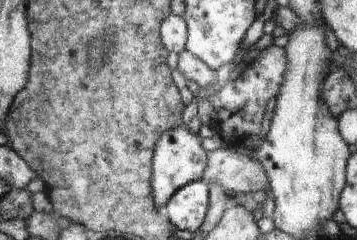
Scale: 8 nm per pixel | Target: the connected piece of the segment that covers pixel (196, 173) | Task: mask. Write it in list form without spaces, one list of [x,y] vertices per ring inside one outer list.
[[[184,125],[163,132],[157,140],[151,166],[152,198],[158,210],[163,211],[179,188],[200,181],[207,166],[208,152],[202,147],[202,138],[198,133],[188,131]]]

